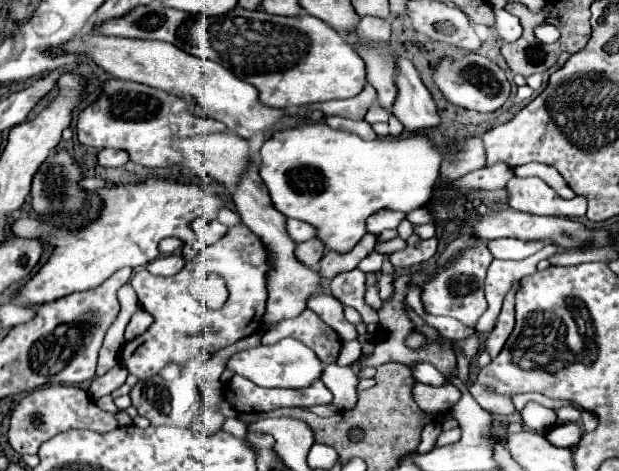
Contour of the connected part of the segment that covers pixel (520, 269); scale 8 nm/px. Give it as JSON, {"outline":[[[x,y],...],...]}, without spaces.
{"outline":[[[546,243],[542,250],[525,258],[525,260],[493,260],[489,270],[487,270],[487,280],[485,280],[485,298],[487,298],[487,312],[479,318],[475,330],[479,334],[487,334],[493,330],[495,320],[501,312],[501,302],[511,288],[515,280],[521,280],[525,276],[531,276],[537,272],[537,262],[548,259],[555,254],[559,248],[551,243]]]}

